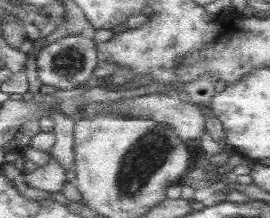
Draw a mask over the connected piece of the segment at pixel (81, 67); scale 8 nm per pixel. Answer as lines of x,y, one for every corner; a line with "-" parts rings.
69,35
45,45
35,55
37,76
43,89
55,86
56,89
70,89
82,85
96,67
97,46
92,36

